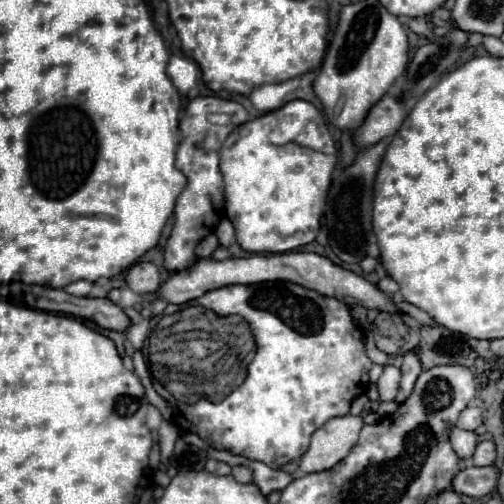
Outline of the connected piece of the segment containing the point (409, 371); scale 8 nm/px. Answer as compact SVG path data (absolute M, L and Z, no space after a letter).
M406 353L404 355L404 363L402 363L400 369L402 369L402 381L400 381L400 387L398 387L396 403L404 403L406 401L406 397L414 389L414 383L418 379L418 375L422 373L420 361L418 361L418 357L414 353Z

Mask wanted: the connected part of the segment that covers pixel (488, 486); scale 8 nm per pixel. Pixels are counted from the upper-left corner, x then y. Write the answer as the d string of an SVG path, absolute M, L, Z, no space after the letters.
M494 467L464 469L452 479L452 489L456 493L464 493L470 497L484 497L484 495L492 493L494 487L496 487Z

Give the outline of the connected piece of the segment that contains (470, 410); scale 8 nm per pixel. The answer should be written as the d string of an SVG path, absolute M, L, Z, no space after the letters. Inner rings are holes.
M466 407L456 423L458 429L466 429L466 431L474 431L480 425L482 425L482 413L478 407Z

